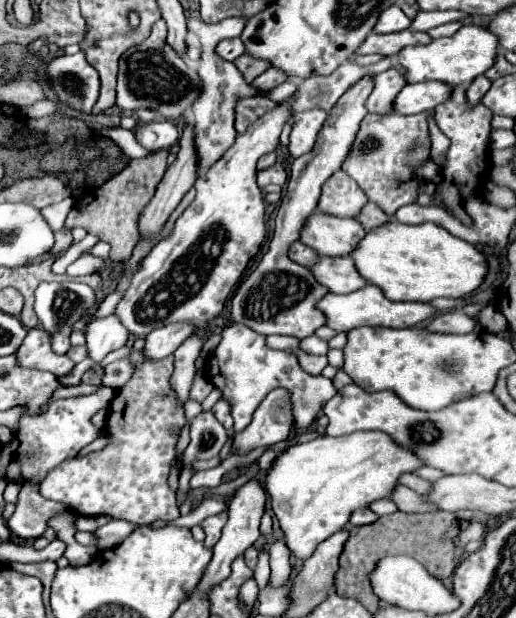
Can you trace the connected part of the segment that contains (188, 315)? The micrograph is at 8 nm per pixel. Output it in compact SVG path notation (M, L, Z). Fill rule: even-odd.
M292 97L264 113L246 133L236 137L234 145L208 171L198 175L196 199L178 217L172 235L158 241L144 257L130 289L116 307L116 315L132 335L146 337L152 329L174 321L188 321L204 333L208 321L224 309L252 255L266 239L266 205L256 185L256 161L278 147L282 127L292 119L290 105Z

